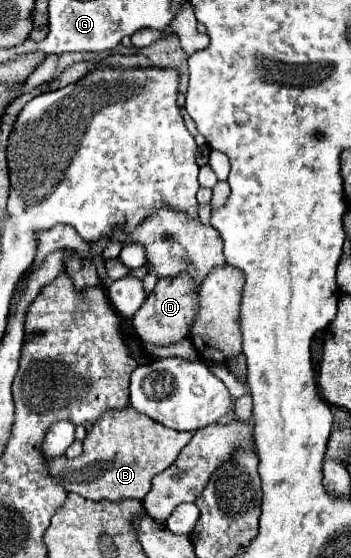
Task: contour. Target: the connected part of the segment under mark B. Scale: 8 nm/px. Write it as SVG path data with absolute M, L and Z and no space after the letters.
M132 407L104 413L94 425L82 444L82 455L76 459L46 459L52 477L64 485L68 491L82 495L90 501L122 501L122 499L142 499L154 475L172 465L182 451L182 447L192 439L192 433L182 433L160 425L158 421L138 413Z

